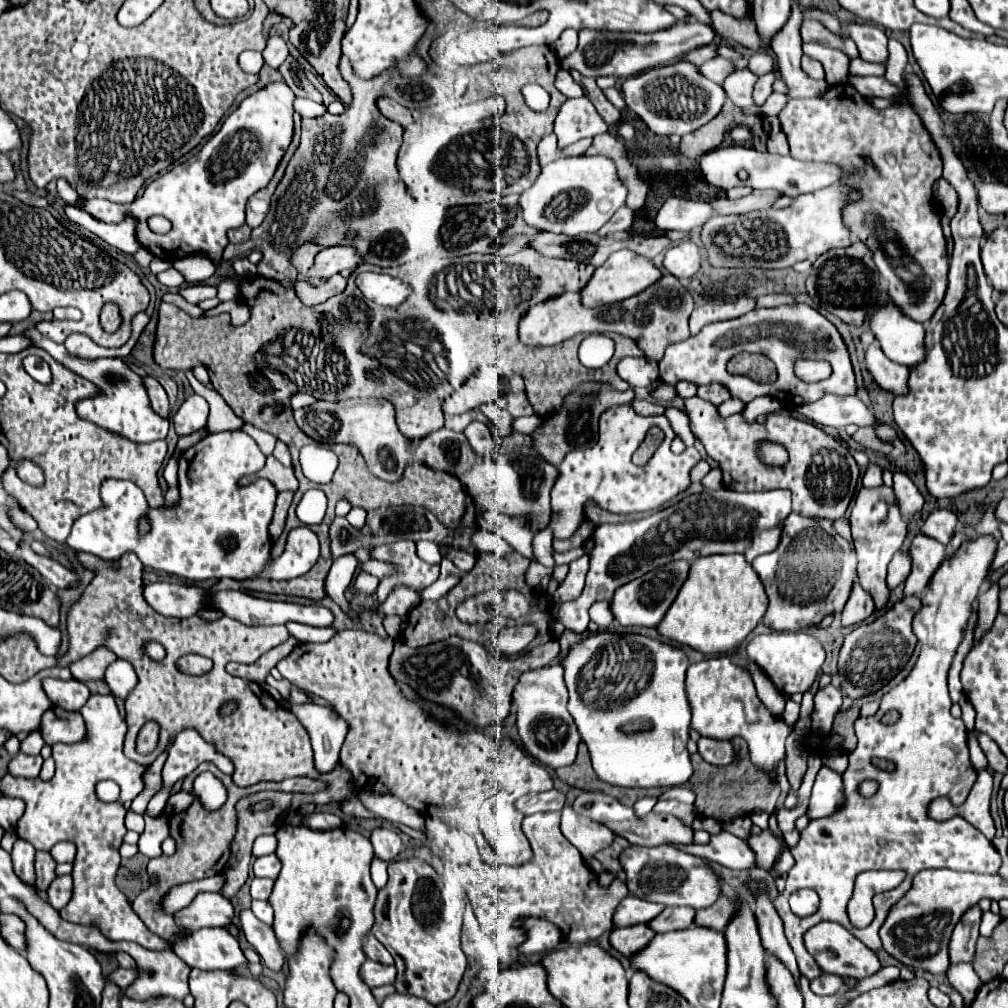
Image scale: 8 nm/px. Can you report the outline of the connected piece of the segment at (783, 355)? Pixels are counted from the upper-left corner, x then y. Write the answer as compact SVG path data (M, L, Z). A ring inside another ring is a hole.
M797 303L797 305L781 305L773 309L753 309L743 317L719 321L705 325L697 335L681 343L673 343L665 349L663 359L659 361L659 375L667 385L677 385L679 381L689 381L695 385L719 383L725 385L731 397L737 397L745 403L755 397L771 395L779 399L783 405L805 405L821 399L825 393L833 395L855 395L855 375L849 361L847 347L841 341L837 329L813 307ZM739 353L763 353L777 365L777 381L775 385L747 385L737 383L731 373L727 373L727 361ZM797 357L825 357L833 365L833 375L819 383L803 383L793 373L793 361Z

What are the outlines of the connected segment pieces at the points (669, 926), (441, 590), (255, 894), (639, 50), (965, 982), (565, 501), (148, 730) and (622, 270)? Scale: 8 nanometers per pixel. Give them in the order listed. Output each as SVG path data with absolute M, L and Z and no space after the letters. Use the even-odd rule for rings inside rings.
M665 907L651 923L649 927L657 933L667 933L673 929L685 929L693 925L695 911L689 907Z
M443 559L440 564L439 579L433 585L429 585L427 589L421 591L421 601L425 601L425 599L427 601L437 601L439 597L443 597L445 593L449 593L459 583L461 575L463 573L451 561Z
M263 877L263 879L253 879L251 881L251 897L253 899L269 899L269 893L273 889L273 879Z
M679 21L673 29L657 31L657 33L617 33L617 31L593 31L581 29L579 31L579 45L577 49L561 61L561 67L567 71L579 71L581 75L601 77L613 75L619 79L627 79L651 67L663 67L677 61L683 53L709 45L713 41L711 27L701 25L699 21L683 23Z
M951 965L947 979L961 993L965 1003L971 1003L977 995L977 989L981 987L981 979L973 971L973 965Z
M615 405L601 413L599 419L599 441L593 449L585 451L569 451L563 461L557 465L557 481L551 489L551 521L549 529L557 539L569 539L579 529L579 525L587 519L585 505L587 501L595 501L599 509L609 513L635 513L635 511L653 511L663 503L683 493L691 485L691 469L699 463L697 451L683 451L681 455L671 453L669 443L675 439L675 433L665 415L643 417L637 415L631 405ZM649 427L661 427L665 439L661 447L655 451L651 461L645 467L633 465L631 455L637 445L643 441Z
M149 721L141 728L136 742L138 753L146 755L156 748L159 740L158 725L154 721Z
M627 249L617 251L601 267L595 269L589 283L579 291L581 305L583 307L601 307L601 305L617 303L621 299L629 299L635 293L639 293L641 289L645 289L647 285L651 285L653 281L657 281L657 277L661 277L661 271L657 267L653 267L653 263L649 259L639 257Z

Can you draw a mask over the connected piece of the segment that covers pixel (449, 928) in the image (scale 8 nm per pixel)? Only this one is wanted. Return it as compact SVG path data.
M419 857L391 861L387 871L389 871L389 881L383 889L379 889L377 901L373 907L375 925L371 933L387 947L387 951L395 959L395 967L397 967L395 987L399 993L423 997L433 1005L443 1003L455 995L467 967L467 959L465 959L465 953L461 951L461 941L459 941L461 923L463 923L463 905L455 903L449 897L449 893L445 891L443 877Z

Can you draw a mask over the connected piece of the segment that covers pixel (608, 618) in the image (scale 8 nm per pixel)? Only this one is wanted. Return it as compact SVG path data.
M595 603L595 605L591 605L589 615L591 615L591 621L595 621L599 627L607 627L607 625L613 623L613 615L609 611L609 603Z

